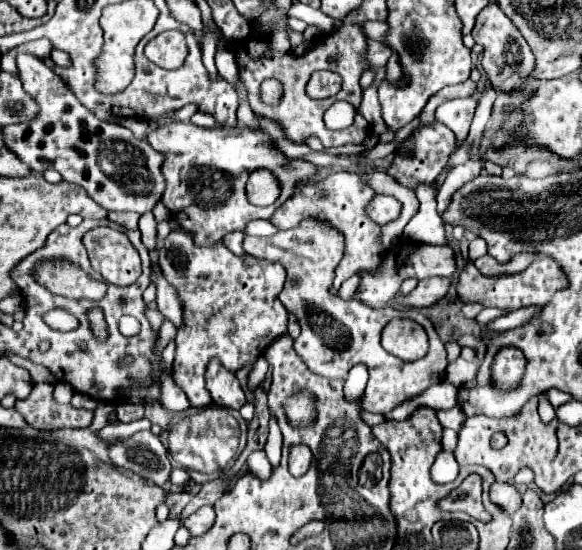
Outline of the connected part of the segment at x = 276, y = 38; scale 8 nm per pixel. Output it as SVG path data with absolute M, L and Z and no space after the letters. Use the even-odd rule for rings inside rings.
M287 28L271 36L271 45L281 53L287 53L291 49Z

